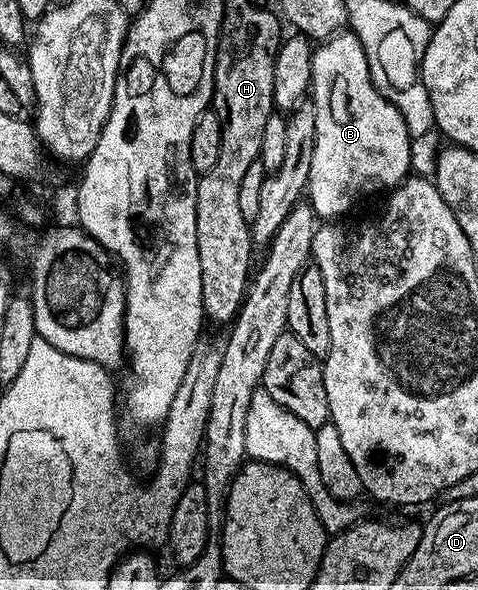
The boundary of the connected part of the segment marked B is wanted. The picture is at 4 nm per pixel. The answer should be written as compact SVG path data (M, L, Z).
M340 31L334 37L328 38L326 41L314 46L311 55L311 92L309 94L309 103L315 108L317 133L315 135L315 142L313 143L313 164L309 166L309 183L307 184L306 196L309 198L309 204L315 208L316 218L339 219L342 213L349 212L358 203L359 197L365 196L366 193L379 193L382 189L390 191L396 185L400 185L402 181L407 180L409 174L412 172L411 144L413 144L413 138L411 132L407 130L407 124L401 115L401 111L397 111L397 107L393 107L393 103L389 103L389 99L385 99L385 95L381 95L381 91L377 91L377 87L371 78L369 63L365 59L365 47L354 33Z

